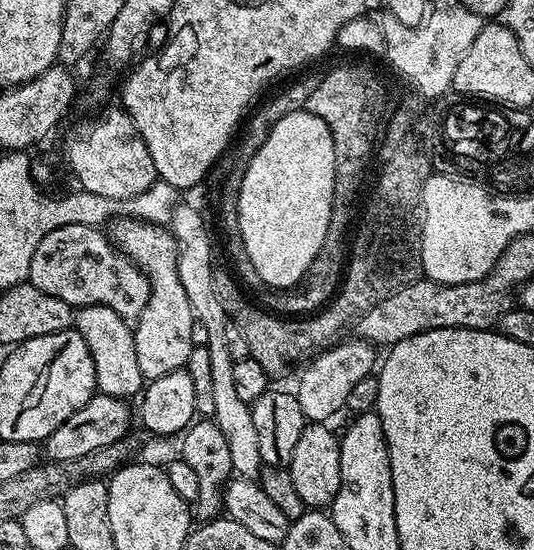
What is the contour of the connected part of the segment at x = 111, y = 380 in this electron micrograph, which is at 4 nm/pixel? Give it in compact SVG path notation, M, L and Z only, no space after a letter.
M88 305L75 310L73 330L84 337L84 345L88 345L92 353L97 390L108 397L133 400L133 395L135 398L144 387L140 364L136 361L134 327L126 323L120 313L108 309L108 305Z

